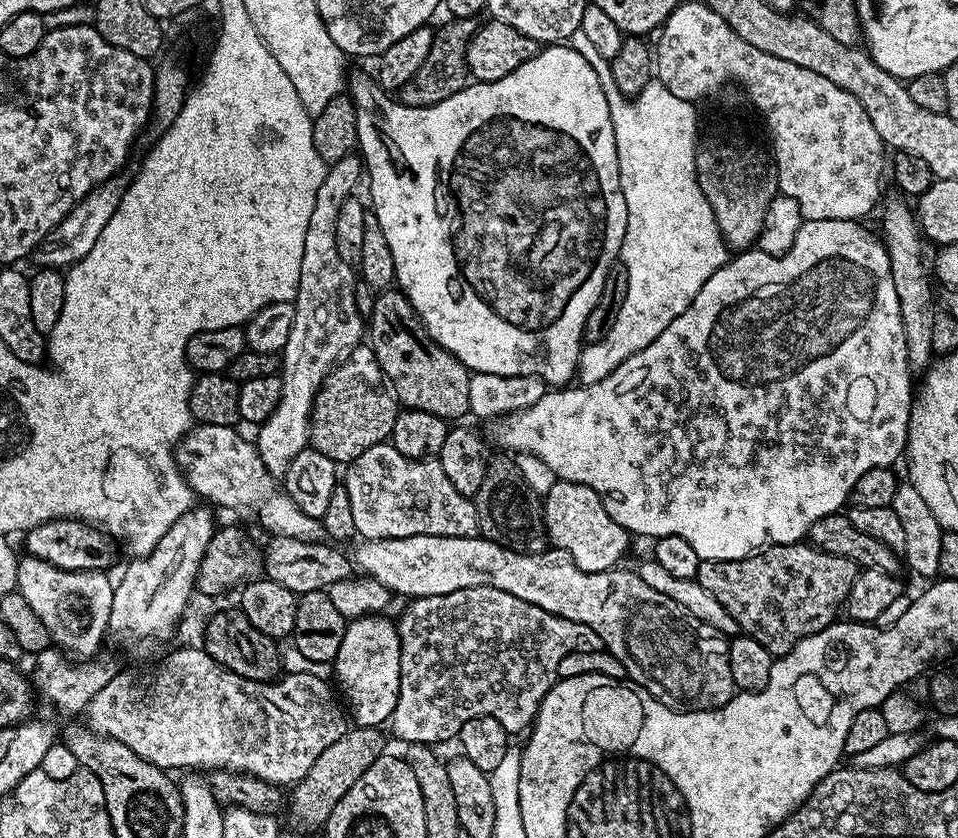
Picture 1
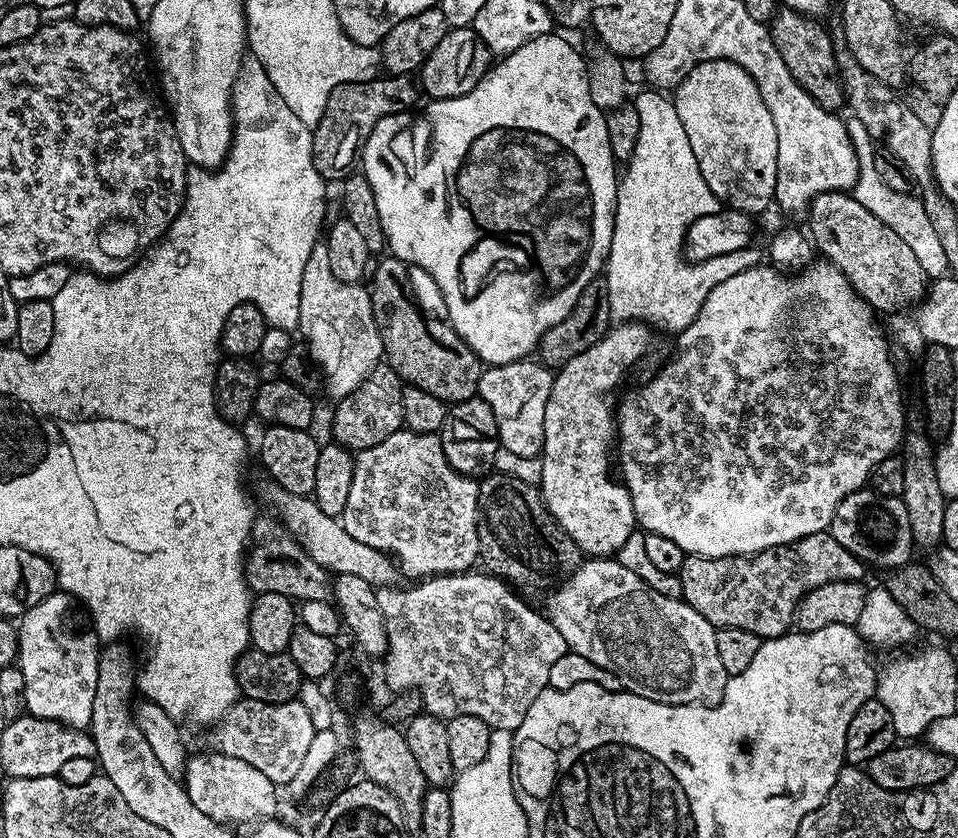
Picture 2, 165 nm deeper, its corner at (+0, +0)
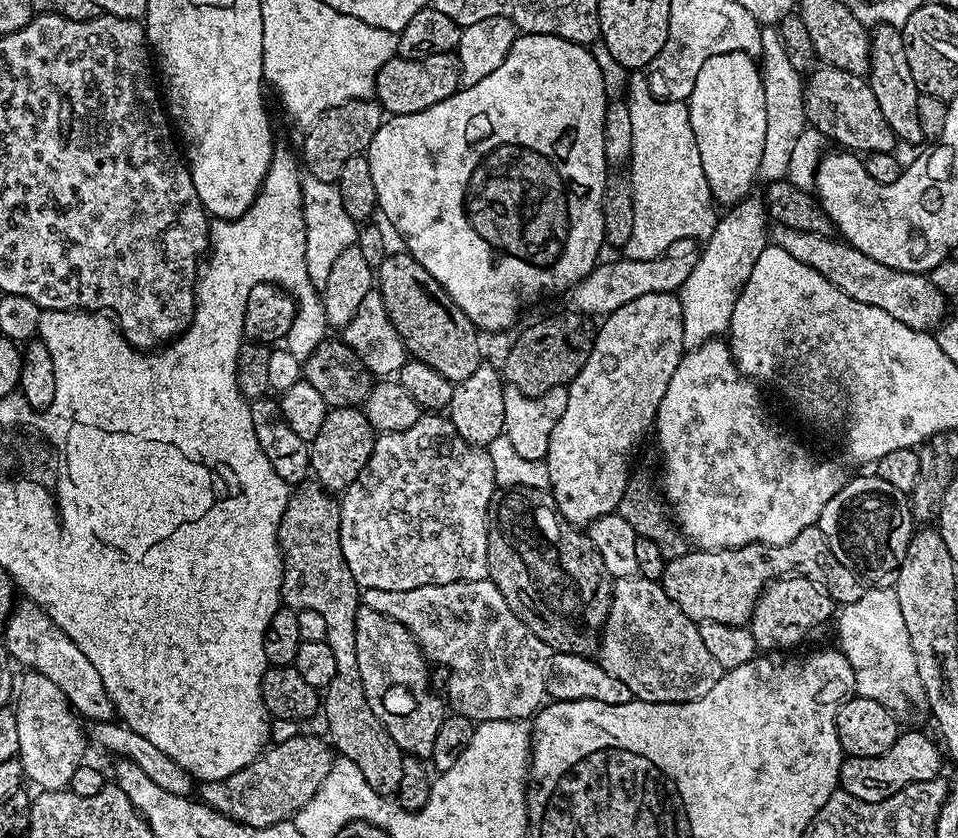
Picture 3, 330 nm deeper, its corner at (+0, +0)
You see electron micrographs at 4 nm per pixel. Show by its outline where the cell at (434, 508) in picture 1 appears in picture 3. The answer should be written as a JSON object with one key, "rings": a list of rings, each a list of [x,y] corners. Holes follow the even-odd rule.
{"rings":[[[424,414],[410,430],[377,435],[370,462],[339,501],[340,541],[350,574],[361,589],[374,590],[414,590],[431,584],[489,579],[488,525],[492,495],[497,492],[487,451],[464,441],[447,415]]]}

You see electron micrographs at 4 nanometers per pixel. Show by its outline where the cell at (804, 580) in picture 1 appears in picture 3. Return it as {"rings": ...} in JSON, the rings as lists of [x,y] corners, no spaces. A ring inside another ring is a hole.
{"rings":[[[813,526],[802,530],[798,538],[785,544],[747,544],[741,548],[689,550],[681,557],[665,563],[662,583],[666,595],[689,620],[722,622],[726,626],[747,625],[752,619],[757,600],[768,585],[792,573],[827,586],[837,605],[857,602],[864,594],[866,585],[851,567],[843,563],[840,565],[836,559],[837,553],[830,550],[826,534],[822,534],[819,526]]]}

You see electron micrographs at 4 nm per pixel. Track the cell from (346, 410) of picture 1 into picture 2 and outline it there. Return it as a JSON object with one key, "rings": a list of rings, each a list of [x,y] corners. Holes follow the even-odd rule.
{"rings":[[[382,362],[372,375],[367,376],[349,396],[342,398],[335,408],[331,436],[335,443],[349,450],[378,446],[378,442],[390,438],[390,434],[401,431],[404,423],[400,375],[389,364]]]}

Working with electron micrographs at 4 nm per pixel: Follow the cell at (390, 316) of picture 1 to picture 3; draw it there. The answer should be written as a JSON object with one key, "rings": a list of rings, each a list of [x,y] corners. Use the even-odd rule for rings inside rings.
{"rings":[[[406,250],[389,251],[380,268],[375,269],[374,280],[378,294],[386,306],[386,314],[404,339],[407,355],[414,360],[434,366],[438,374],[460,384],[482,363],[480,336],[475,324],[446,294],[446,290]]]}

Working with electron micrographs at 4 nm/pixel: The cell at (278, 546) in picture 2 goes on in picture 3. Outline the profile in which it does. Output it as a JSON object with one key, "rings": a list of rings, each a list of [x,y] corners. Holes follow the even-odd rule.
{"rings":[[[309,478],[303,484],[295,485],[289,495],[288,505],[282,514],[282,522],[278,526],[280,554],[284,557],[284,581],[280,591],[283,603],[287,607],[309,608],[318,610],[326,618],[326,634],[330,650],[334,650],[334,678],[330,678],[330,686],[322,692],[322,717],[328,723],[327,739],[331,747],[343,759],[354,762],[358,770],[362,770],[362,778],[370,782],[370,786],[380,796],[389,798],[396,796],[398,782],[402,782],[402,762],[405,753],[386,734],[386,726],[378,722],[378,714],[370,710],[370,702],[366,702],[366,690],[362,682],[362,674],[358,672],[358,650],[356,649],[356,611],[362,607],[362,592],[356,579],[346,566],[346,558],[342,554],[340,541],[340,506],[335,495],[320,487],[315,478]]]}

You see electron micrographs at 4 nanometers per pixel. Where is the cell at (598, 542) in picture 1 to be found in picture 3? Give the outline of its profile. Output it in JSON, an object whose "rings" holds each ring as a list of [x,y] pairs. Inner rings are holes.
{"rings":[[[655,292],[654,294],[642,294],[642,298],[634,298],[626,302],[618,310],[608,313],[603,317],[601,326],[595,333],[592,341],[592,349],[582,366],[582,370],[575,376],[571,384],[567,385],[568,397],[566,398],[566,411],[562,418],[558,418],[558,426],[554,426],[554,434],[550,434],[550,446],[546,463],[548,466],[548,482],[550,495],[555,503],[557,512],[569,525],[587,526],[594,523],[598,518],[613,515],[622,502],[623,492],[627,488],[630,479],[628,463],[632,460],[632,451],[644,440],[644,435],[649,435],[650,429],[656,422],[656,411],[662,402],[662,394],[666,394],[666,386],[670,386],[670,378],[674,378],[674,370],[678,370],[678,362],[683,358],[686,349],[682,340],[682,306],[679,295],[670,292]]]}

